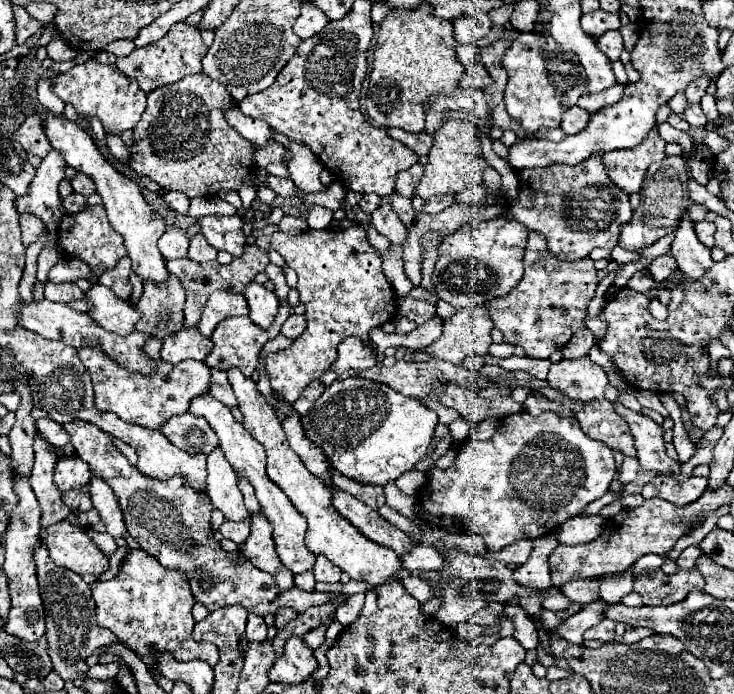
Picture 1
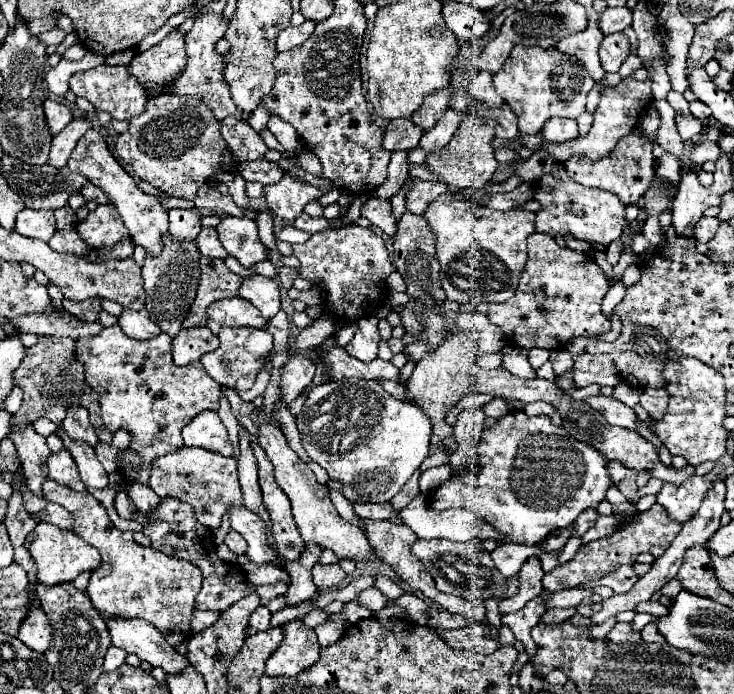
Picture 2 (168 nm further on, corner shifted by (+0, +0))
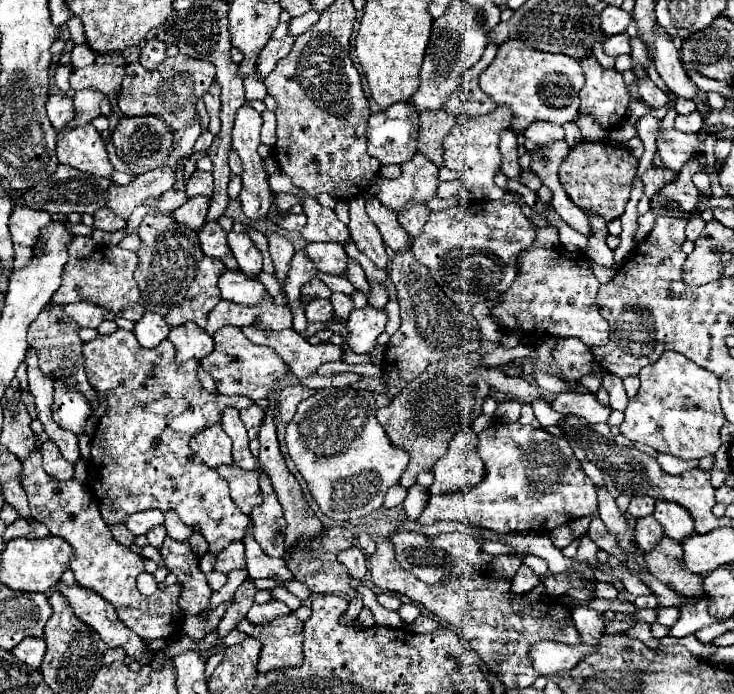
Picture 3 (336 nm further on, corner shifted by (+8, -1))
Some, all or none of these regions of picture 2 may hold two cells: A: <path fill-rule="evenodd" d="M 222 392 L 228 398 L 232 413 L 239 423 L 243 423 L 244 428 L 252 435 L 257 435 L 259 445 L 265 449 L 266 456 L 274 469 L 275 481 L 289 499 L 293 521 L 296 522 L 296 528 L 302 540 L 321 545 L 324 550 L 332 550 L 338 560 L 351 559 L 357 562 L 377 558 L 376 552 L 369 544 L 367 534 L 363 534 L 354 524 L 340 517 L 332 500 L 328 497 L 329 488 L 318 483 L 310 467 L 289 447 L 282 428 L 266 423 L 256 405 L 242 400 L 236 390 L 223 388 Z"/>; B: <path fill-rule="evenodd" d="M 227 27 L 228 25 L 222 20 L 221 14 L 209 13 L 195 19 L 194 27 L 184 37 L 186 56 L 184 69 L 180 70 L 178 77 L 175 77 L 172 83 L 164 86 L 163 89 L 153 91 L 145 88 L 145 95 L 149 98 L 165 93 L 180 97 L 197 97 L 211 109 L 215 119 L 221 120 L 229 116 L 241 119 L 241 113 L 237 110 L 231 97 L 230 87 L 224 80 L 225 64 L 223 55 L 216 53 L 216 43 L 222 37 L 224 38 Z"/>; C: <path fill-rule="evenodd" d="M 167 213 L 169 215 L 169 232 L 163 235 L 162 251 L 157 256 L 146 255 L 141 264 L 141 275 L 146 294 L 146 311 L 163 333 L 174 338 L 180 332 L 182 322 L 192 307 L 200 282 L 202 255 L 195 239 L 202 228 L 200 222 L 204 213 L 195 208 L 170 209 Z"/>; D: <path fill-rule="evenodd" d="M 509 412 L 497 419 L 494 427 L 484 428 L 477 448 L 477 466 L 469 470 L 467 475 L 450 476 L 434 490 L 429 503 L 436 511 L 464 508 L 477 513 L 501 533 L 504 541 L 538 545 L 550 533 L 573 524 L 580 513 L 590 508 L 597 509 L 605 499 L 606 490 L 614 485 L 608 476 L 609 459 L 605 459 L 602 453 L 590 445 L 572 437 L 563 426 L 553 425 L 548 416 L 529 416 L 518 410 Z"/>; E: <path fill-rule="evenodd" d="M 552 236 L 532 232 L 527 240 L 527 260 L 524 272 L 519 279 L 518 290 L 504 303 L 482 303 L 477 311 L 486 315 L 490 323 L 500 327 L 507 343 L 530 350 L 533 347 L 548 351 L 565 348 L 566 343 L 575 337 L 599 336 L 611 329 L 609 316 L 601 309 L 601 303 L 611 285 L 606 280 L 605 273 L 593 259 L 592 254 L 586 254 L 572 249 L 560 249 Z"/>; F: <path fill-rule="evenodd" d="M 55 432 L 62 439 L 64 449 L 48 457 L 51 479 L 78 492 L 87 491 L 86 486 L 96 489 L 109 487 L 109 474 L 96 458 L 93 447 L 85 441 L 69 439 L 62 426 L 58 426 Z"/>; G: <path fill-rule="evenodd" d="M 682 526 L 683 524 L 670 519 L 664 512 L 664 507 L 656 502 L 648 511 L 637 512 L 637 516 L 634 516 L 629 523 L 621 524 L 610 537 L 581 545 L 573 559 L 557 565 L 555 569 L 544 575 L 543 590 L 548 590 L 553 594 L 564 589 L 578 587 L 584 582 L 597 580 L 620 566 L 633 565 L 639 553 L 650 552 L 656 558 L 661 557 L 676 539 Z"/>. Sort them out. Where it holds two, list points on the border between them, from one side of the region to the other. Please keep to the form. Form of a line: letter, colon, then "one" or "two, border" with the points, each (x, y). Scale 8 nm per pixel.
A: two, border (257, 410), (251, 415), (258, 428), (257, 434)
B: one
C: two, border (169, 231), (176, 239), (194, 240)
D: one
E: one
F: two, border (64, 449), (71, 456), (80, 480), (85, 486)
G: one

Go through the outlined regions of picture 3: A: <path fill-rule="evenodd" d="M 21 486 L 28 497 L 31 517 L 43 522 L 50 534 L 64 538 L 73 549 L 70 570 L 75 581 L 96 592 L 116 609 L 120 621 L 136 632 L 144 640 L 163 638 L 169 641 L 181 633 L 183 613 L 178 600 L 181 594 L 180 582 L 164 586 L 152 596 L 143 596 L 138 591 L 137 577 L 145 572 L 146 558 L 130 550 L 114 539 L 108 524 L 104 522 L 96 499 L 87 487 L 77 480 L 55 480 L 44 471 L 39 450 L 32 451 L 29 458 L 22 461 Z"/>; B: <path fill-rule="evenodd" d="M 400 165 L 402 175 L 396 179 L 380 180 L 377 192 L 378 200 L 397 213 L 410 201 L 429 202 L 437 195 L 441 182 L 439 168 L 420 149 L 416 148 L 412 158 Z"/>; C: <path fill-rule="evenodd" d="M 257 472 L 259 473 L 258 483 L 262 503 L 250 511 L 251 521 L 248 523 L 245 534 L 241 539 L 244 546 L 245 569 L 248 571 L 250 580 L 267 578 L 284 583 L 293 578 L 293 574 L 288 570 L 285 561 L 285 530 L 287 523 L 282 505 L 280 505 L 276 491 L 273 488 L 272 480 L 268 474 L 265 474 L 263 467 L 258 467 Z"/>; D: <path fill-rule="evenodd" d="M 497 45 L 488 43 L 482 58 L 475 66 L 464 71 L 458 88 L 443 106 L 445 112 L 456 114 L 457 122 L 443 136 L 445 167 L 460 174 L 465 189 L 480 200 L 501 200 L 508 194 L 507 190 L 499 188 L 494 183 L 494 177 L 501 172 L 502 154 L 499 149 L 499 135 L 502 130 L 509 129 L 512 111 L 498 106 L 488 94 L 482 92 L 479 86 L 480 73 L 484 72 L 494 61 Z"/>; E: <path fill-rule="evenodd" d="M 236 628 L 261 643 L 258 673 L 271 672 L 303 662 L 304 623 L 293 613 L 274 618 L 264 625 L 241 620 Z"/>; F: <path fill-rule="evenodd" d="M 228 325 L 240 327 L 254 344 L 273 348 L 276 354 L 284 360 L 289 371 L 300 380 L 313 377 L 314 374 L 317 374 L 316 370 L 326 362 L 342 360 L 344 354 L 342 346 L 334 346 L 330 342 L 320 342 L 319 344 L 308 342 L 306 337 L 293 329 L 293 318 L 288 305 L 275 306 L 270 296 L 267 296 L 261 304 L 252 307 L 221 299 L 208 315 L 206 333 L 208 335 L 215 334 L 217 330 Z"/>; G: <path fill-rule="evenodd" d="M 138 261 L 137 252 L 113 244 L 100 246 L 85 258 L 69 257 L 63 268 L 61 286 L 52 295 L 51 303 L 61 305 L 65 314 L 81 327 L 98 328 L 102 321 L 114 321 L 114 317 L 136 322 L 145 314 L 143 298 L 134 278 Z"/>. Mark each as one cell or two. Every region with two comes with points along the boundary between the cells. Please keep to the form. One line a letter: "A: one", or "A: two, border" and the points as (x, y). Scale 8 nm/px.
A: one
B: one
C: two, border (251, 520), (251, 536), (257, 544), (271, 557), (284, 559)
D: two, border (498, 107), (481, 115), (457, 117)
E: one
F: two, border (241, 328), (245, 325), (254, 325), (268, 330), (292, 328)
G: two, border (62, 306), (65, 303), (86, 300), (108, 309), (115, 316)

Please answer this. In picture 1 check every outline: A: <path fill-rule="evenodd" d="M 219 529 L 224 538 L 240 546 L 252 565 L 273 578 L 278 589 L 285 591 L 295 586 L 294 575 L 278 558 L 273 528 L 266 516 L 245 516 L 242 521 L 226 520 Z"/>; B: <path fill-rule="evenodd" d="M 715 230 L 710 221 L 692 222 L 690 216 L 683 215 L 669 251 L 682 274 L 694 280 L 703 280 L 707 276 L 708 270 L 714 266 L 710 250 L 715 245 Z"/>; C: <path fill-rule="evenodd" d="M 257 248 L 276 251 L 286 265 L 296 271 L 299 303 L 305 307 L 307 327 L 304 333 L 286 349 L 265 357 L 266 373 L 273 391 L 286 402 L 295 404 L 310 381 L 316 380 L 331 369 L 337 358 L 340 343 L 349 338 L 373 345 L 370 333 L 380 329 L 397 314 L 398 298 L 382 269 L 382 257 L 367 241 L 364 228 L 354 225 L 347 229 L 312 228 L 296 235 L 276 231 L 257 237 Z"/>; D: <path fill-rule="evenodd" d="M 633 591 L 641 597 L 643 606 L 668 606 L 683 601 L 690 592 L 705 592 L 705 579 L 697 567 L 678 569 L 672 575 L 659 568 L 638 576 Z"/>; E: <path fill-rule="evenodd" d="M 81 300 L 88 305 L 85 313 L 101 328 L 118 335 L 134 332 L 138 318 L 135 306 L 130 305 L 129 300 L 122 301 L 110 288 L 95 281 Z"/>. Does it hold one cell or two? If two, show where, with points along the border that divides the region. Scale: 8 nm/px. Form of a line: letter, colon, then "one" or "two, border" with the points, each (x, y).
A: two, border (251, 516), (249, 534), (240, 546)
B: two, border (693, 222), (692, 229), (695, 236), (710, 248)
C: one
D: one
E: one

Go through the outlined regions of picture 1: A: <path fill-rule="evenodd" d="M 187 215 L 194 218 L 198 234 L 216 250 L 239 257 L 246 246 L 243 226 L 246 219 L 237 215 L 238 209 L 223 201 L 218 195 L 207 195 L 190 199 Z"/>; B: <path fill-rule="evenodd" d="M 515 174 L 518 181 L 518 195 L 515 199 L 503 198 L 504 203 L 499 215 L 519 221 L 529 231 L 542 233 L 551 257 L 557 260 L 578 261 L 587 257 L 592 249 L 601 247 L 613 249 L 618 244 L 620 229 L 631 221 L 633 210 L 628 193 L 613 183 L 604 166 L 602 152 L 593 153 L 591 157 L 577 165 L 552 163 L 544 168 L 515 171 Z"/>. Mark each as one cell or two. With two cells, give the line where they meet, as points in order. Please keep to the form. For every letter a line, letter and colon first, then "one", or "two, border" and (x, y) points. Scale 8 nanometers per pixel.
A: two, border (236, 214), (224, 216), (221, 214), (204, 214), (194, 219)
B: one

